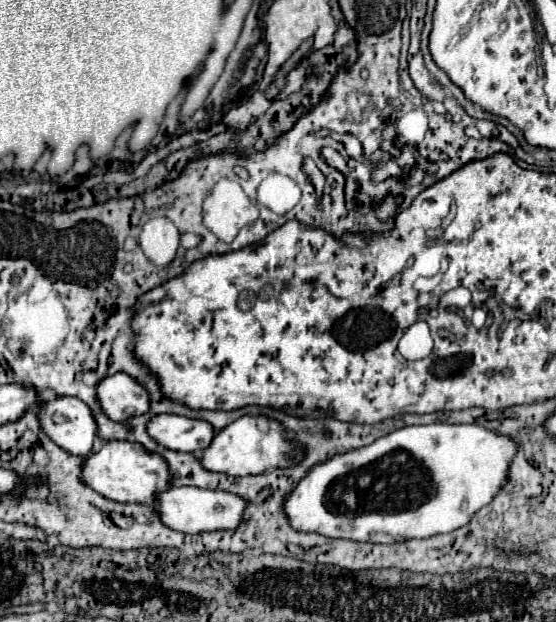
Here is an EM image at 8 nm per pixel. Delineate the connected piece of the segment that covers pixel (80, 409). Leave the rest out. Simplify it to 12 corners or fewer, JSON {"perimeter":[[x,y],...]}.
{"perimeter":[[81,399],[43,403],[43,431],[65,451],[89,455],[97,421]]}

